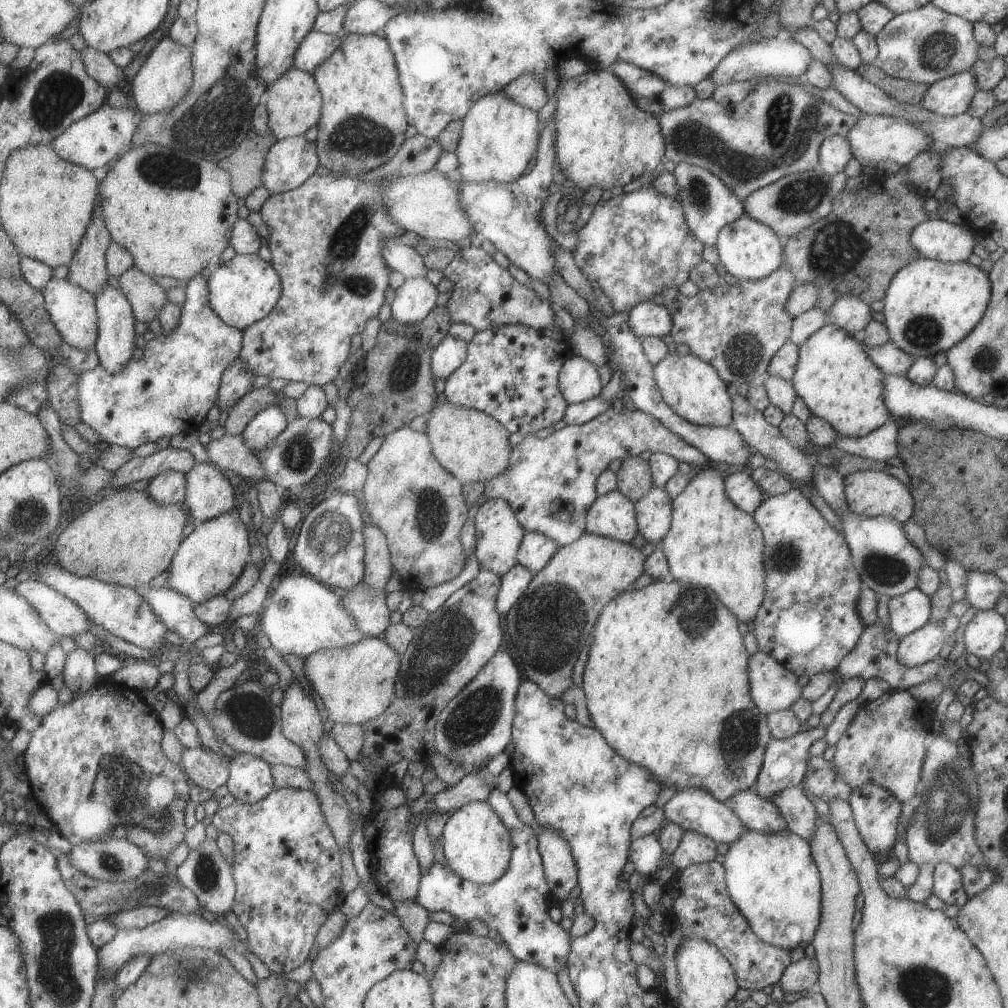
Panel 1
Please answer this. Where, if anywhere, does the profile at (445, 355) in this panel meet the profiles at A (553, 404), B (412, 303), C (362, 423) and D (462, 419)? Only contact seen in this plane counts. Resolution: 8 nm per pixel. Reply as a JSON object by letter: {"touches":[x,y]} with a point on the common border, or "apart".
{"A":{"touches":[460,364]},"B":"apart","C":{"touches":[430,356]},"D":"apart"}

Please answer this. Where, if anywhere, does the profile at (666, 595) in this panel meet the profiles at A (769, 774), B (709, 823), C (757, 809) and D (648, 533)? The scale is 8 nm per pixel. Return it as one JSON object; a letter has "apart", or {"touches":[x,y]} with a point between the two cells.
{"A":{"touches":[762,758]},"B":{"touches":[704,791]},"C":{"touches":[739,791]},"D":"apart"}

